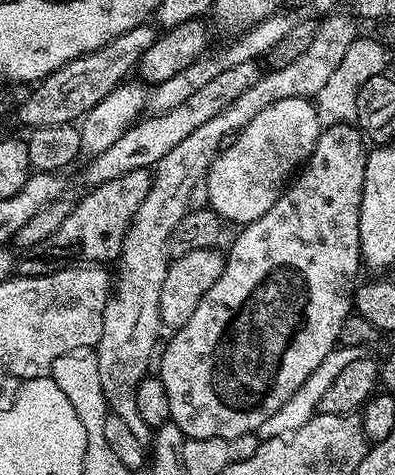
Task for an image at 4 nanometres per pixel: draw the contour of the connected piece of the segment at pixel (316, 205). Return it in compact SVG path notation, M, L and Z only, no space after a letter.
M337 124L335 126L323 127L318 136L318 140L314 144L314 152L308 157L308 161L303 167L302 172L295 175L294 181L285 189L284 193L280 195L280 198L274 204L274 208L270 208L270 212L266 212L266 216L258 216L258 220L247 223L247 225L241 229L244 231L233 240L232 247L226 250L222 276L218 276L218 280L214 280L214 288L210 288L210 292L206 292L206 296L202 296L202 304L198 304L198 309L195 310L194 316L190 316L190 320L186 320L186 324L171 335L172 339L170 339L168 343L166 343L167 341L163 343L162 349L158 354L158 366L160 362L158 377L162 380L162 384L166 384L166 397L170 400L170 412L172 413L171 422L178 424L178 428L182 428L185 438L197 438L198 440L227 438L231 440L243 434L259 431L260 426L266 424L266 420L270 420L270 416L274 416L274 412L278 412L282 408L282 404L286 404L286 400L290 400L290 396L294 396L294 392L298 392L298 388L302 388L302 384L306 384L306 376L310 376L310 372L314 372L314 368L318 368L318 364L322 364L322 360L326 360L326 356L331 350L337 349L339 333L342 329L343 321L346 320L349 314L353 313L354 310L354 287L358 282L356 273L362 270L362 259L360 256L360 205L362 204L362 188L364 187L364 177L366 176L367 159L368 155L366 153L365 139L355 125Z

